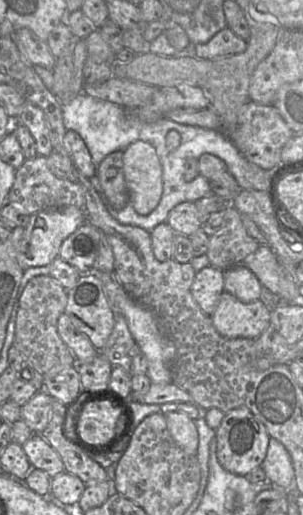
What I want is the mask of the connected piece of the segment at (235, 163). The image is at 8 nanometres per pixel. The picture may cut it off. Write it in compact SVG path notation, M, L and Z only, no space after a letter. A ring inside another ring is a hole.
M84 93L62 103L65 128L77 132L82 137L96 166L108 154L116 151L123 152L136 141L147 142L156 150L162 166L163 194L158 206L148 215L139 214L130 204L122 209L115 209L106 199L97 175L89 178L103 199L109 214L121 224L136 226L150 233L157 225L166 223L169 212L176 205L182 202L196 203L202 197L214 194L209 180L202 175L192 181L186 181L184 177L186 159L198 159L203 154L211 154L221 159L227 172L233 176L241 189L264 191L268 187L271 171L248 162L221 130L184 125L168 118L159 118L150 122L142 121L125 107L87 96Z

